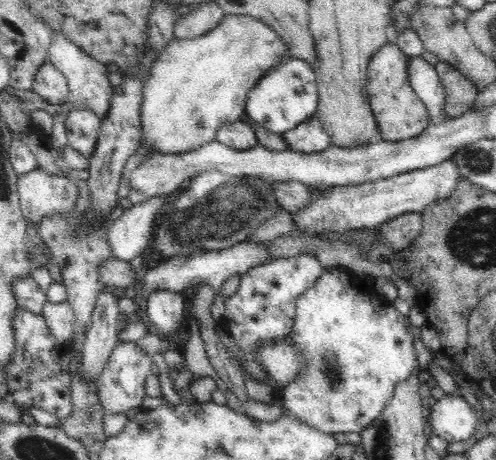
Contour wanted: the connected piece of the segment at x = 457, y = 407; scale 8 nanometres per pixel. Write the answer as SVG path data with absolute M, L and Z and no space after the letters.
M444 395L431 406L433 432L448 443L469 440L479 426L476 413L462 396Z

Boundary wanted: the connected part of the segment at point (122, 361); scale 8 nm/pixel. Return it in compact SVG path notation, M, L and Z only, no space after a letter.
M120 342L112 349L100 378L95 382L100 404L106 413L122 414L130 408L141 406L146 395L145 376L151 373L152 363L152 359L134 342Z

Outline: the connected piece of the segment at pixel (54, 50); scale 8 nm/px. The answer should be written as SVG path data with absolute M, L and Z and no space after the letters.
M61 34L51 40L49 50L47 52L48 60L66 77L68 81L68 102L60 104L60 110L53 115L53 131L51 132L52 144L50 148L54 151L59 151L65 143L65 135L63 129L63 122L67 117L69 110L78 108L86 108L96 114L102 121L106 118L108 110L111 106L111 97L113 96L115 88L109 83L107 65L98 62L95 58L88 56L76 43Z

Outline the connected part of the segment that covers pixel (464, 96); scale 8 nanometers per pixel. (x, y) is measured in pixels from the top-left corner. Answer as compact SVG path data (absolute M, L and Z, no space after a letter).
M438 61L435 67L440 80L444 83L445 96L442 107L446 117L460 117L460 114L471 110L477 99L478 87L448 62Z

